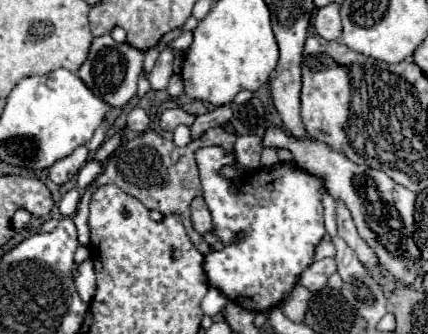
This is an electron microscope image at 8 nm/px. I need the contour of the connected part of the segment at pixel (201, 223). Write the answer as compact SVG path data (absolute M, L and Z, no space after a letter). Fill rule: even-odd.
M196 197L194 201L192 201L192 223L194 223L194 229L198 231L198 233L208 233L208 231L212 231L214 229L214 223L212 223L212 215L210 215L210 211L208 211L208 207L206 207L206 201L202 199L202 197Z

